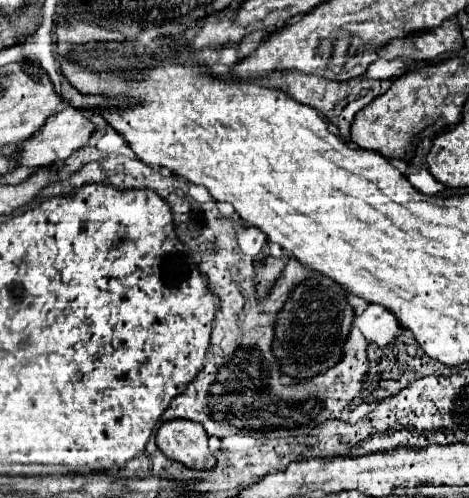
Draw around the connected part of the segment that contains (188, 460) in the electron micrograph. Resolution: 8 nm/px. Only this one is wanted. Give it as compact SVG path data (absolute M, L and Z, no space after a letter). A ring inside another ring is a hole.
M173 419L165 421L157 431L157 447L171 461L179 461L189 469L213 469L215 457L207 447L207 433L199 423Z

